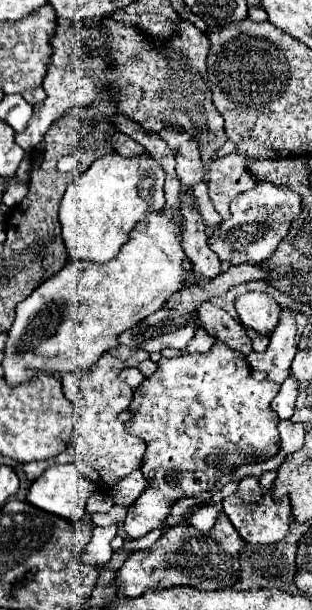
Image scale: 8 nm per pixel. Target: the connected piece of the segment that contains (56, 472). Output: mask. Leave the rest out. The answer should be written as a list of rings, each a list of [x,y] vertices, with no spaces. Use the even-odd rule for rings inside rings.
[[[64,463],[48,467],[28,489],[26,501],[32,503],[34,507],[40,507],[42,511],[50,511],[64,519],[82,519],[82,515],[86,515],[86,499],[96,491],[98,491],[96,483],[86,479],[84,473],[78,471],[74,463]]]

